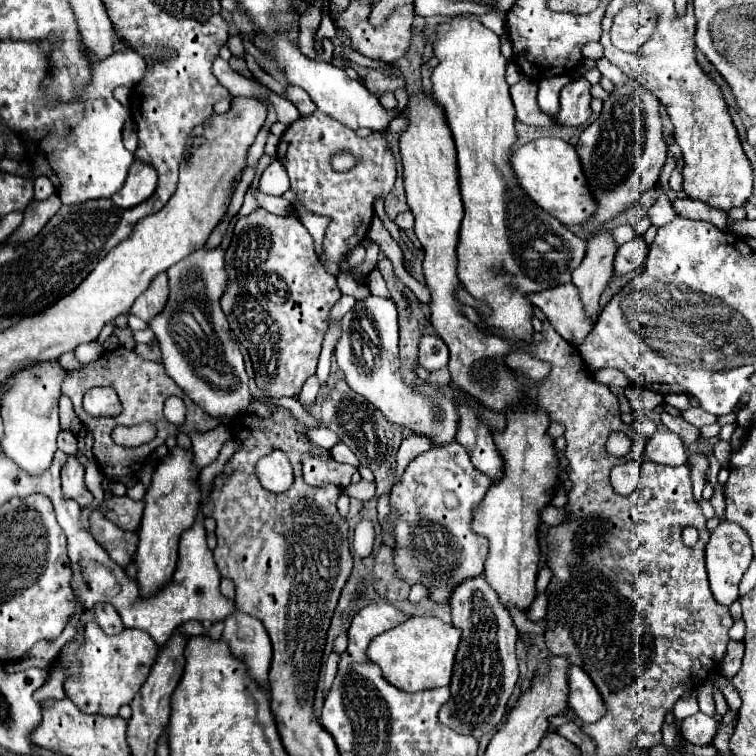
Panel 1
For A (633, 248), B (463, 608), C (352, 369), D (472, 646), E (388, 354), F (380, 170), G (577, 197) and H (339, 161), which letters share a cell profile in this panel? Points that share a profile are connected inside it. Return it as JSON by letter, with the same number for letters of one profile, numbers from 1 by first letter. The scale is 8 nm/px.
{"A":1,"B":2,"C":3,"D":2,"E":3,"F":4,"G":5,"H":6}

